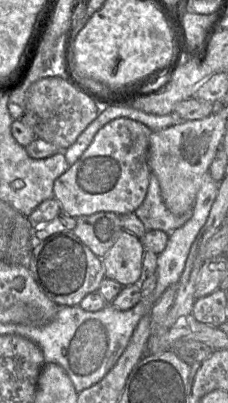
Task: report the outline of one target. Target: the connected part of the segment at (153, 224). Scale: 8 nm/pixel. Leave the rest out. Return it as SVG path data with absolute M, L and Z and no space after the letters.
M151 172L146 197L134 214L141 220L147 231L162 230L170 235L191 219L193 209L182 215L171 213L164 204L159 181Z

